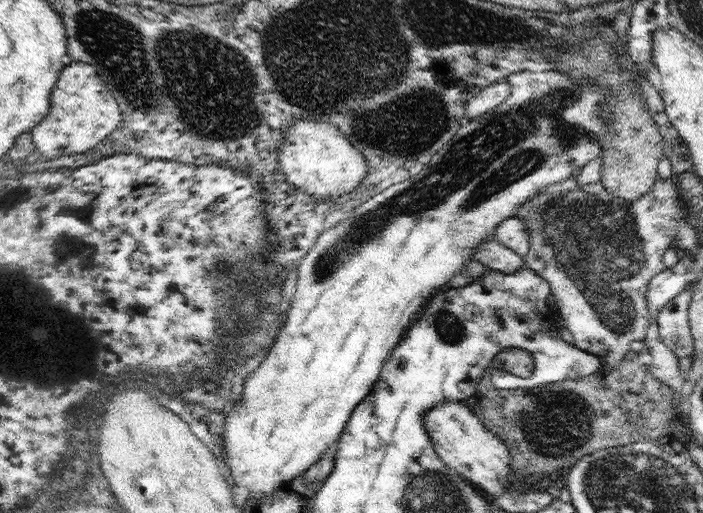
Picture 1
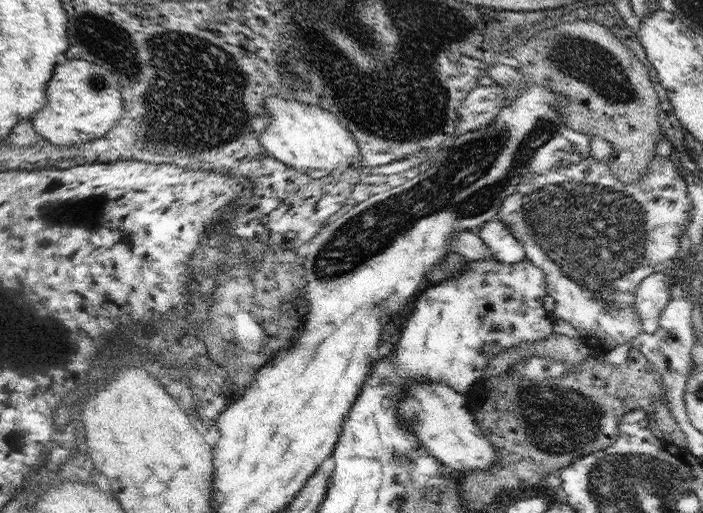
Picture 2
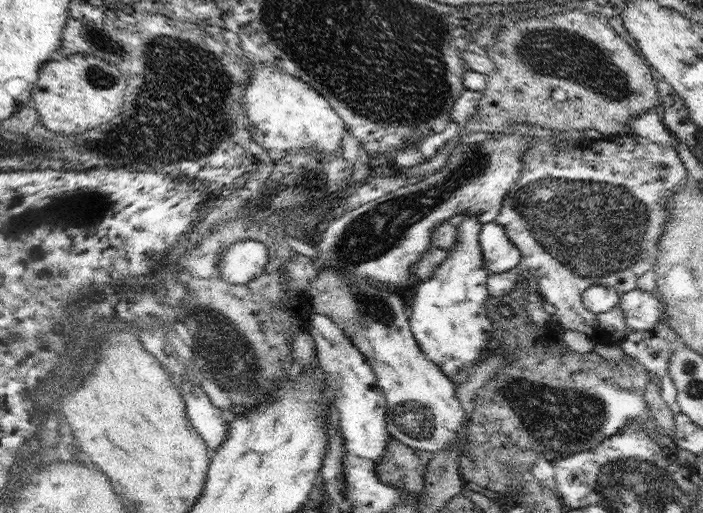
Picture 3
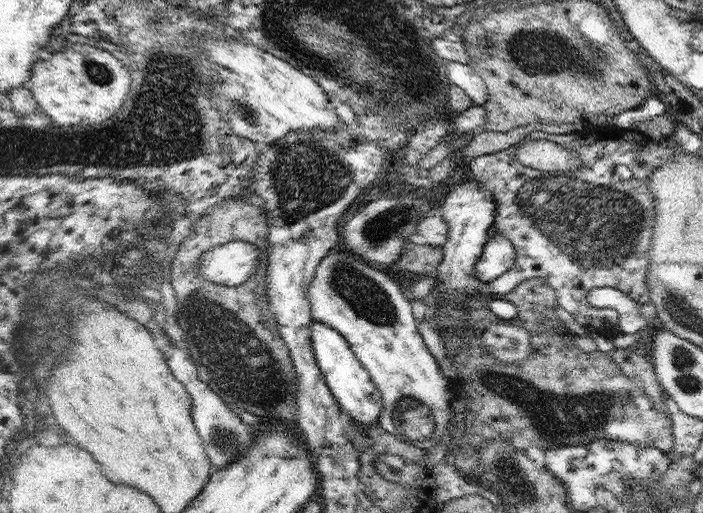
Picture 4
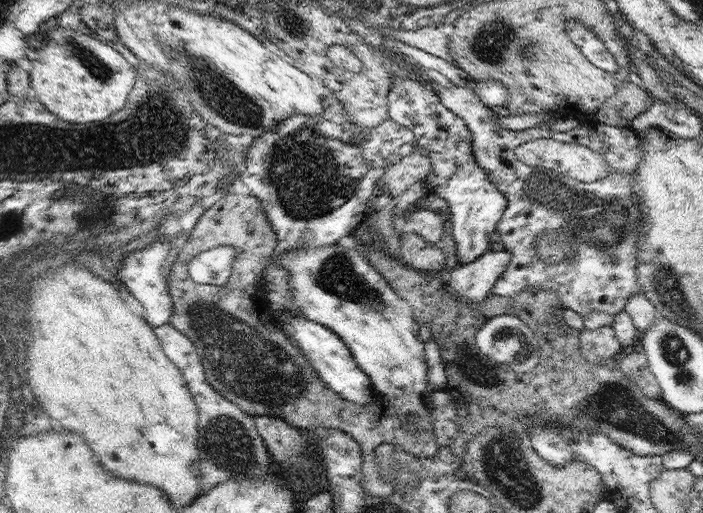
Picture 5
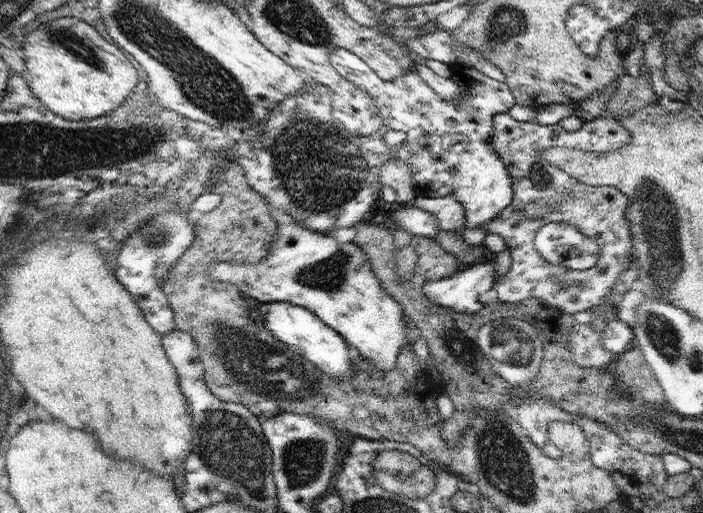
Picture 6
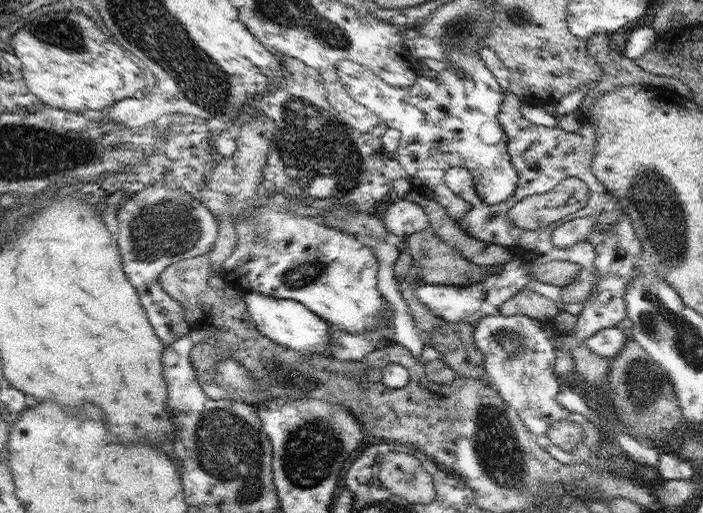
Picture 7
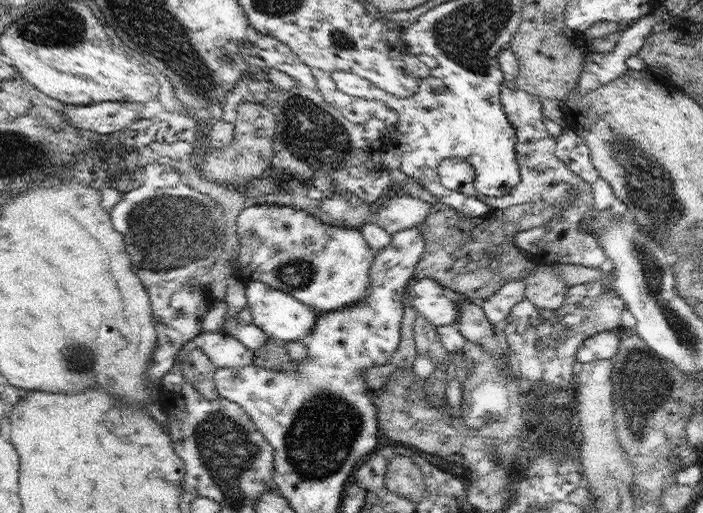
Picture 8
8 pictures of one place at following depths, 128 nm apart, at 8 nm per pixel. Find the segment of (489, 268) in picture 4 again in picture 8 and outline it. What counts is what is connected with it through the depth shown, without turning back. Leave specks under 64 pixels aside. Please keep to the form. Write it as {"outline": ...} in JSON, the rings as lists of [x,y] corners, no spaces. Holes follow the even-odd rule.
{"outline":[[[424,278],[410,285],[410,305],[437,328],[452,325],[460,313],[460,299],[432,278]]]}

